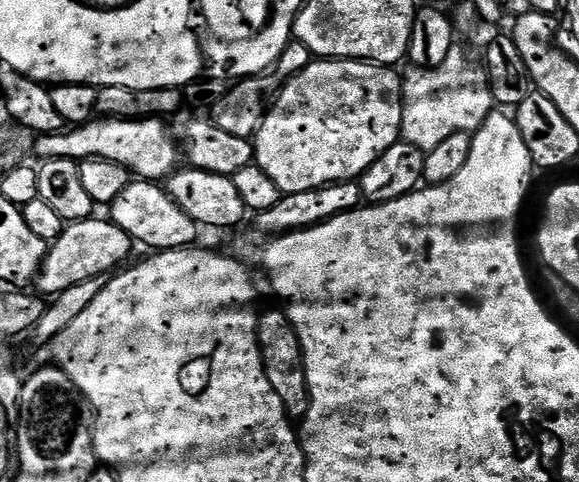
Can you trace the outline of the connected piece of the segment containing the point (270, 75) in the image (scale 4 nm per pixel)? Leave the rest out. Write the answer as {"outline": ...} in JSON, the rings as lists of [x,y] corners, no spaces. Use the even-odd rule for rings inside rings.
{"outline":[[[296,39],[290,41],[287,51],[279,55],[273,68],[261,73],[257,77],[243,77],[236,83],[230,84],[227,95],[219,99],[219,103],[211,106],[211,120],[219,127],[219,131],[227,131],[231,135],[252,138],[256,134],[257,128],[261,126],[261,121],[269,111],[269,106],[277,100],[277,95],[282,87],[290,81],[299,71],[306,69],[314,60],[311,50],[302,41]]]}

